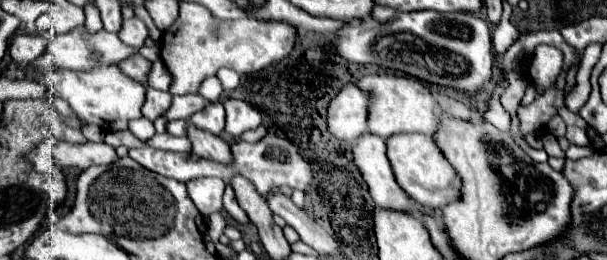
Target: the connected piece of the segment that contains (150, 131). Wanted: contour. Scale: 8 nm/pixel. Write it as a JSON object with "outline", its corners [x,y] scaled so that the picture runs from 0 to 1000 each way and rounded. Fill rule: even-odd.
{"outline":[[[239,450],[216,462],[211,485],[213,500],[217,504],[231,542],[244,542],[244,535],[257,512],[257,504],[254,504],[254,481]]]}

